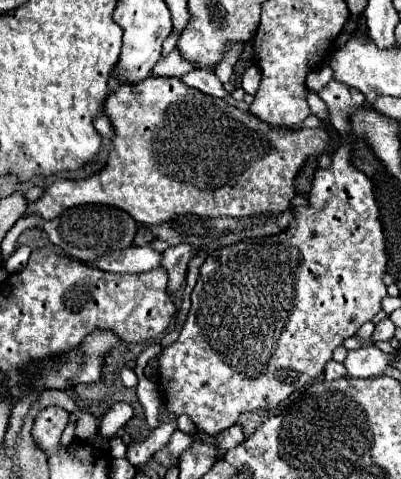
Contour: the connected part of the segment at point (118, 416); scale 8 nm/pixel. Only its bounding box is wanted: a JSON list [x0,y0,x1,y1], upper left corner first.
[100,403,134,437]

